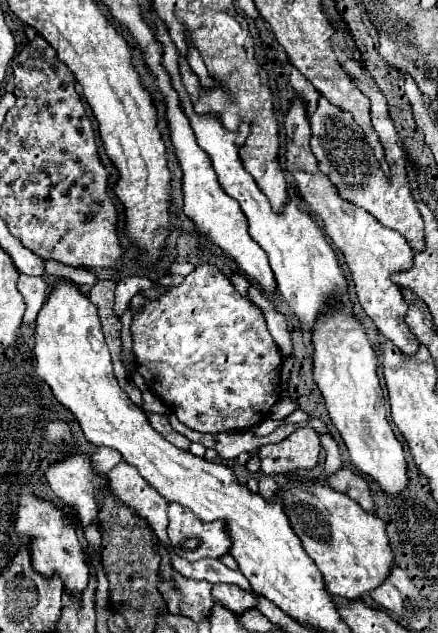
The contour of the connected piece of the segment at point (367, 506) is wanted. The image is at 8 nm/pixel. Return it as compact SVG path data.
M340 469L336 475L332 475L328 479L328 485L332 489L348 495L350 499L354 499L364 511L374 513L374 501L372 501L372 495L370 495L370 487L360 475L352 473L350 469Z

